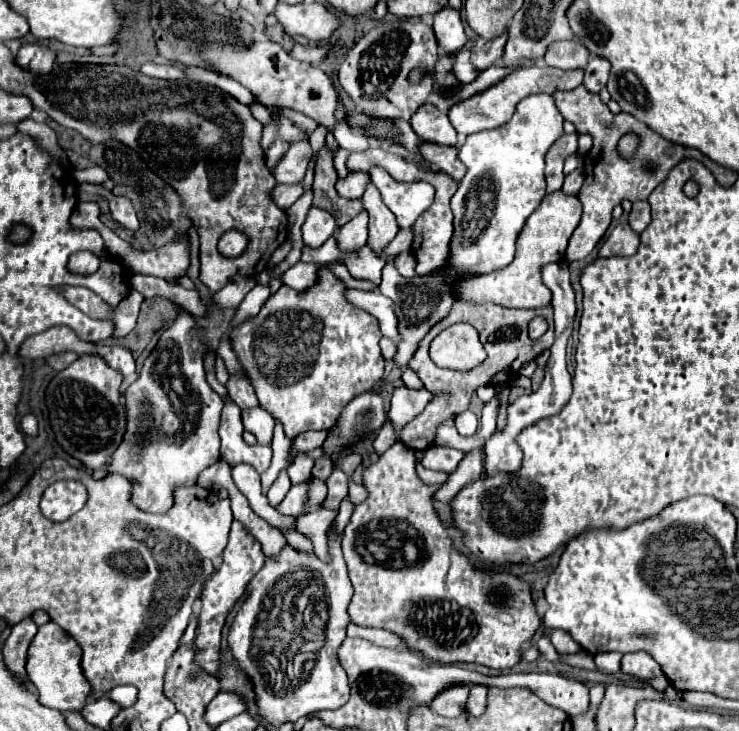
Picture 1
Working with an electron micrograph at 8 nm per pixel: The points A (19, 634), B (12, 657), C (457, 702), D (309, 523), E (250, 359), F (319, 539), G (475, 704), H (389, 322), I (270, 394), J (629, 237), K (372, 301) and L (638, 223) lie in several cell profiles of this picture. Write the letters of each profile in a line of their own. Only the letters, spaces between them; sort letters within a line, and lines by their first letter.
A B
C
D F
E I
G
H K
J
L

